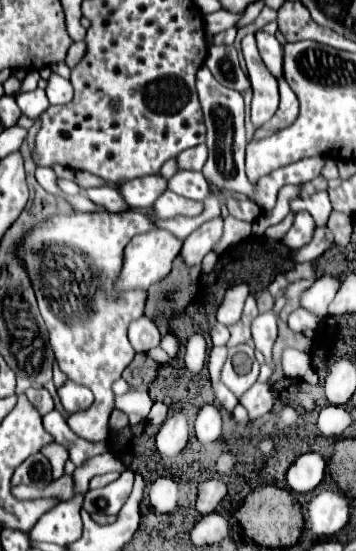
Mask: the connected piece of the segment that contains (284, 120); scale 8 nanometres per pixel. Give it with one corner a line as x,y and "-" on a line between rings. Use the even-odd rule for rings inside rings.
284,76
278,78
278,86
280,86
280,106
278,106
276,114
272,116
272,120
256,130
256,134
254,134
256,140
262,136
272,136
274,132
290,126
298,116
298,98
292,92
292,88
288,86
288,82
284,80

